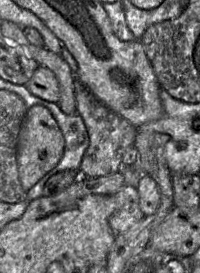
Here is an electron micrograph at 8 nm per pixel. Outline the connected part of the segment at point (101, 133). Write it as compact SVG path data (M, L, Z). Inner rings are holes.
M77 78L74 82L74 95L76 113L79 114L83 119L89 135L89 145L84 153L79 168L79 173L81 174L81 177L102 177L122 171L123 153L128 147L134 145L137 128L129 123L126 119L114 113L107 106L105 106Z

